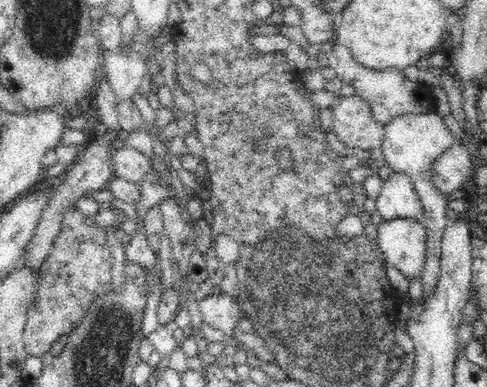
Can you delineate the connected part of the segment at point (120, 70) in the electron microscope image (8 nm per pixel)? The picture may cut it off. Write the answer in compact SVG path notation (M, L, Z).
M103 48L101 62L112 92L120 99L132 98L148 72L145 55L136 52L123 55Z

